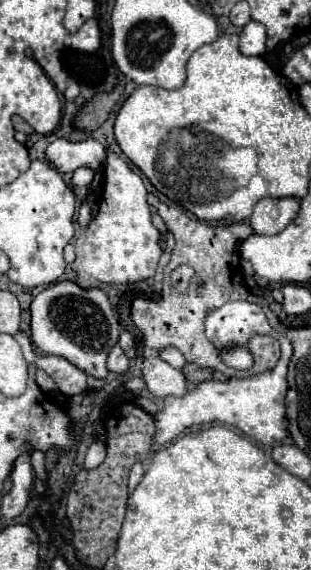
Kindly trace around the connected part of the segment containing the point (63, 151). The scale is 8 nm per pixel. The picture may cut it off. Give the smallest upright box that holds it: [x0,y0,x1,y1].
[45,138,107,172]

